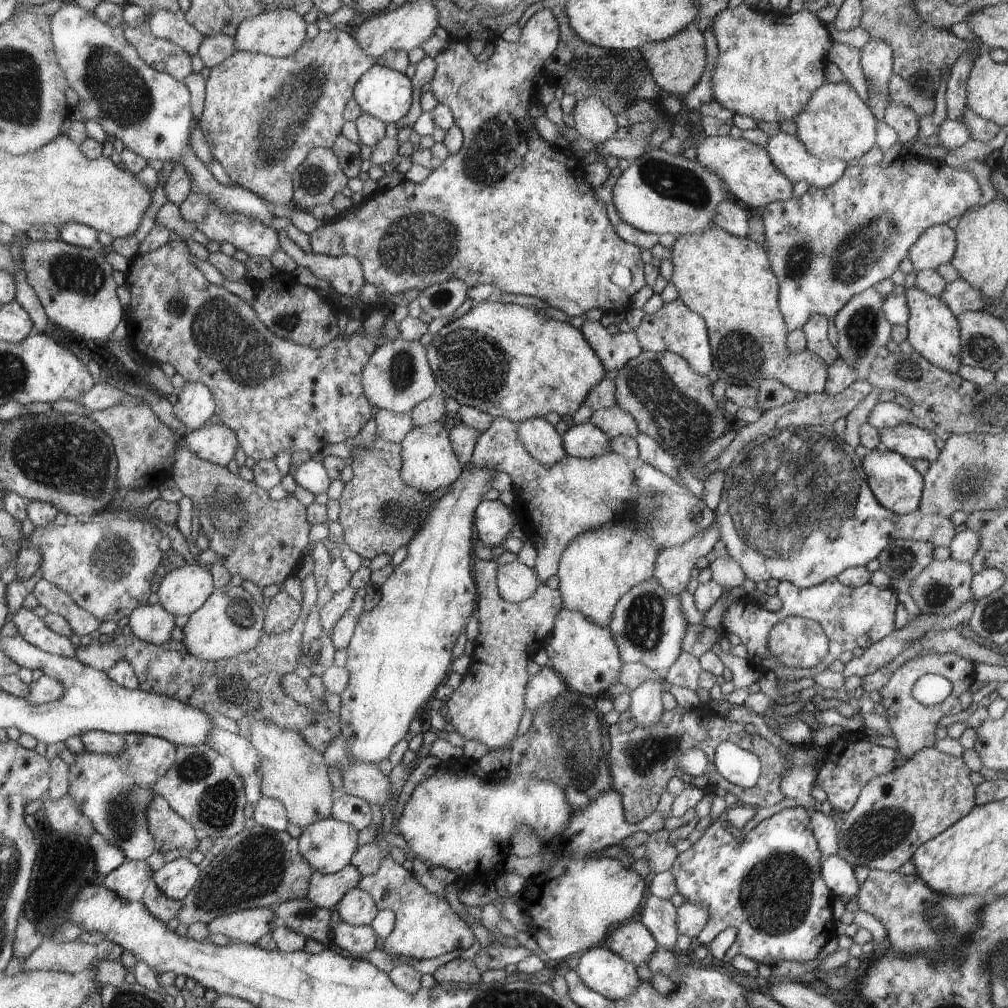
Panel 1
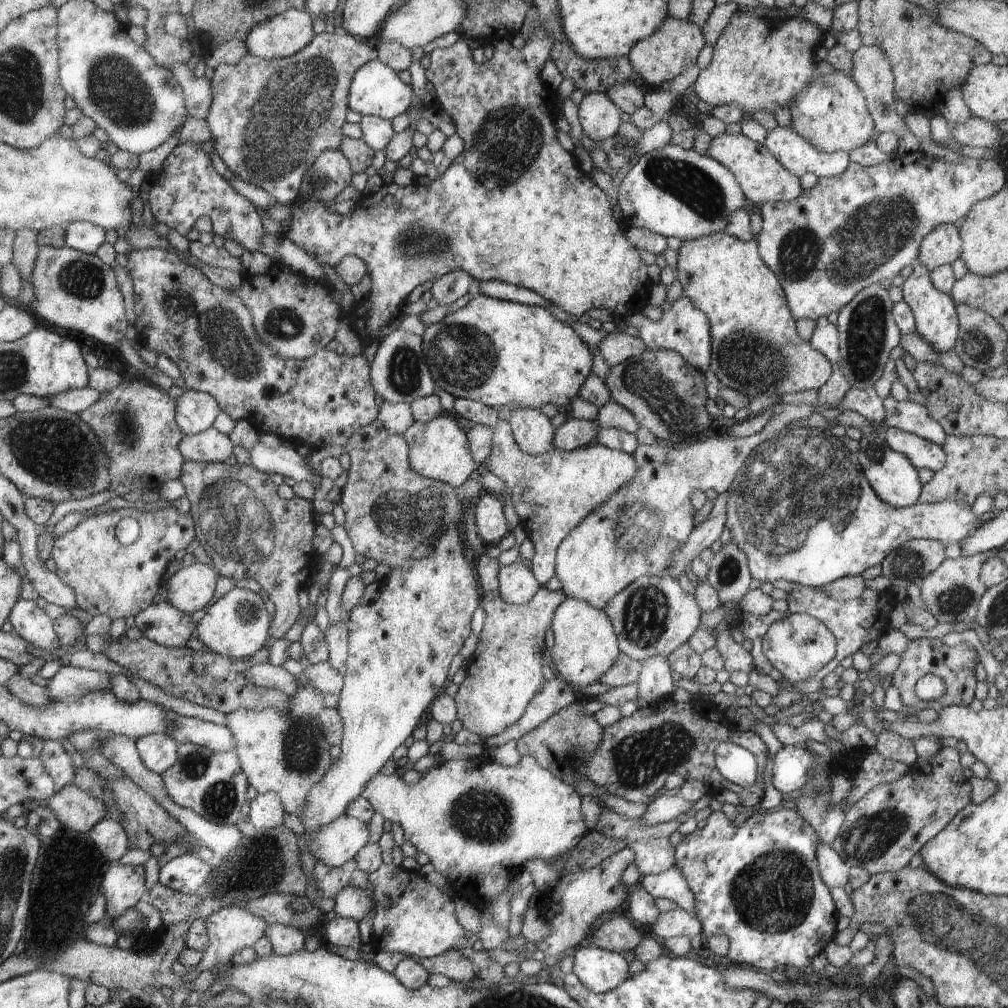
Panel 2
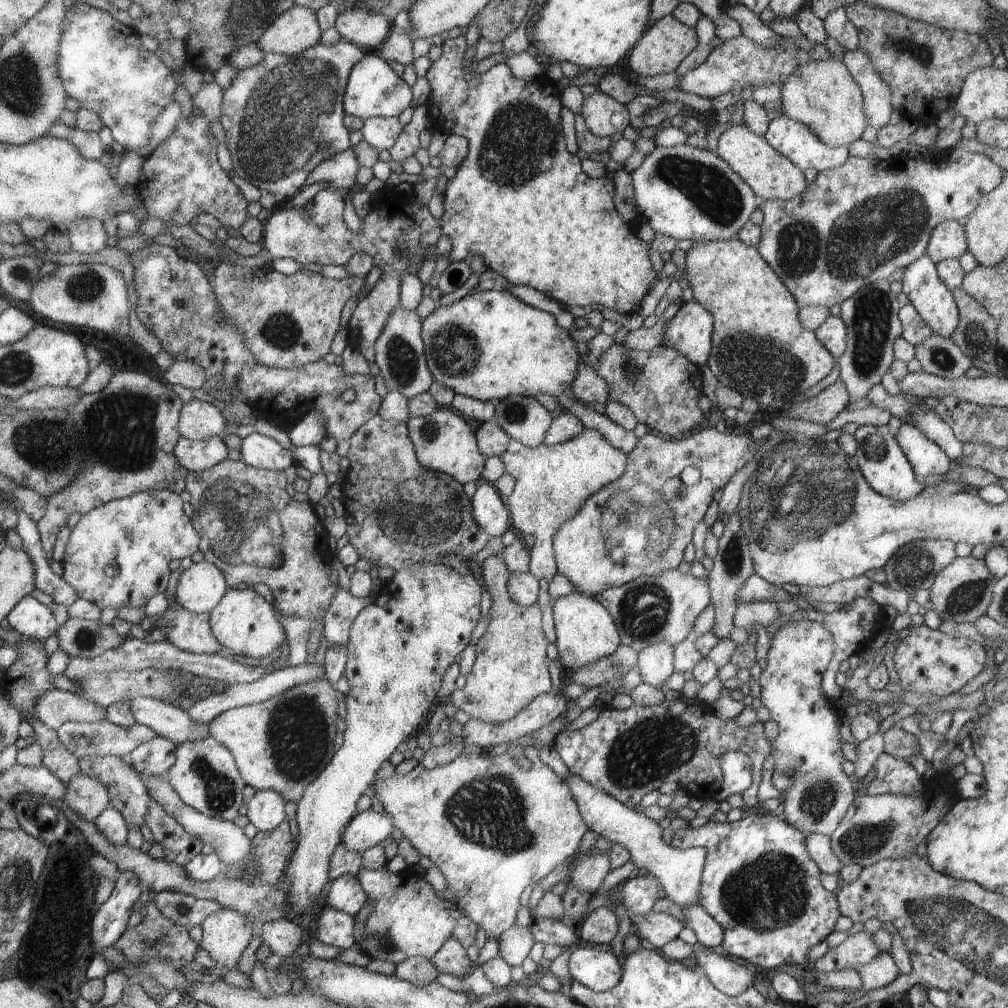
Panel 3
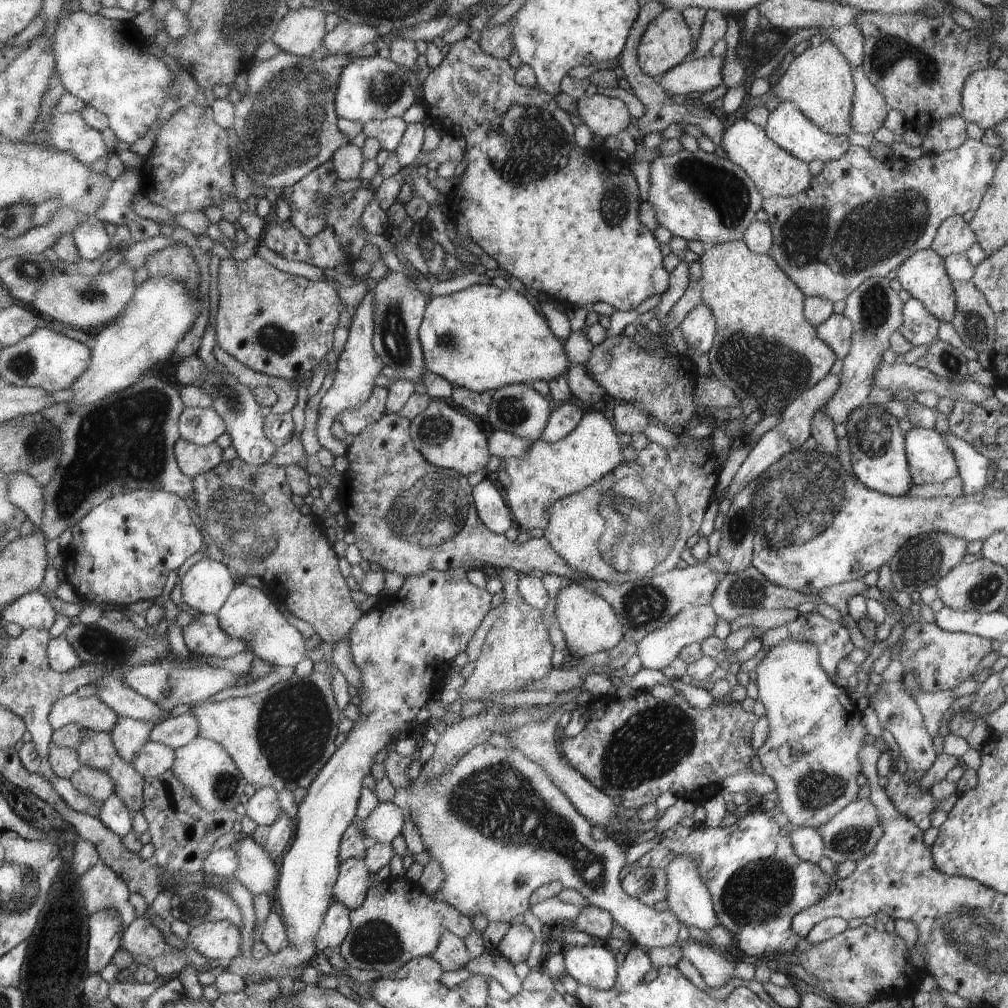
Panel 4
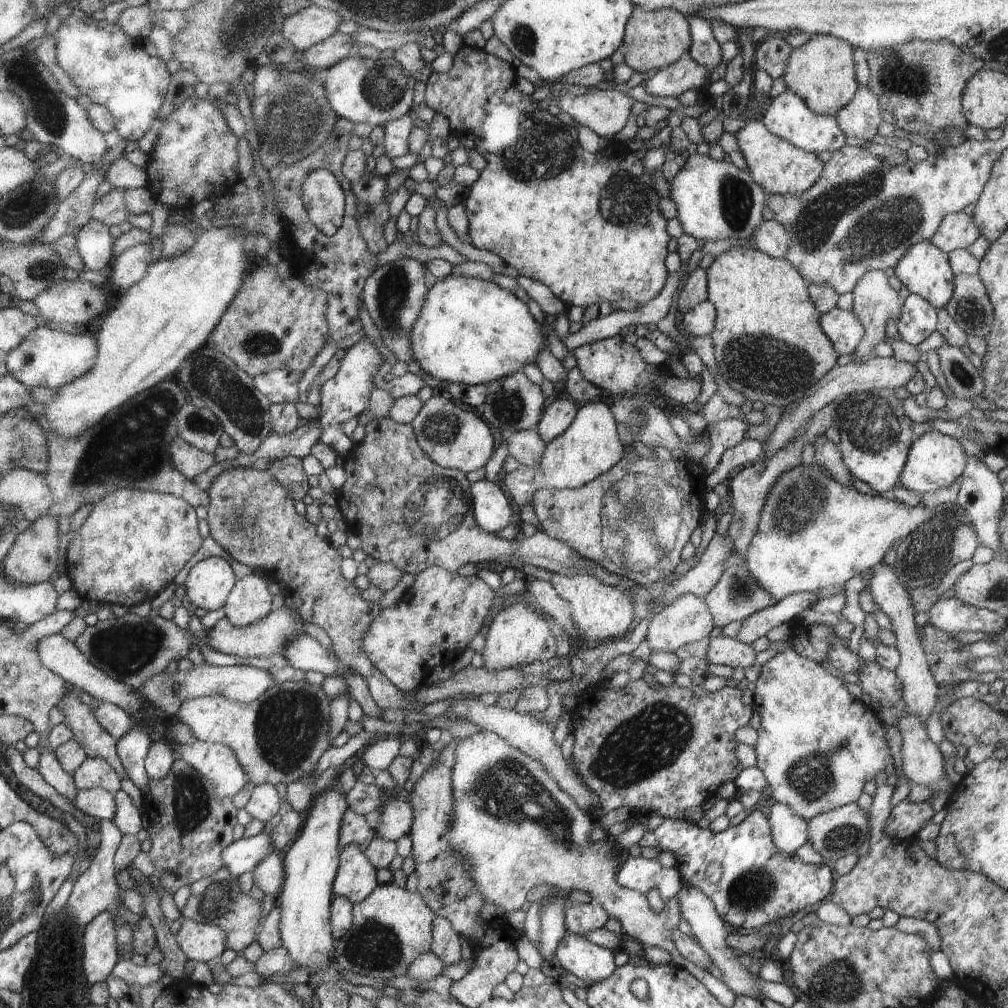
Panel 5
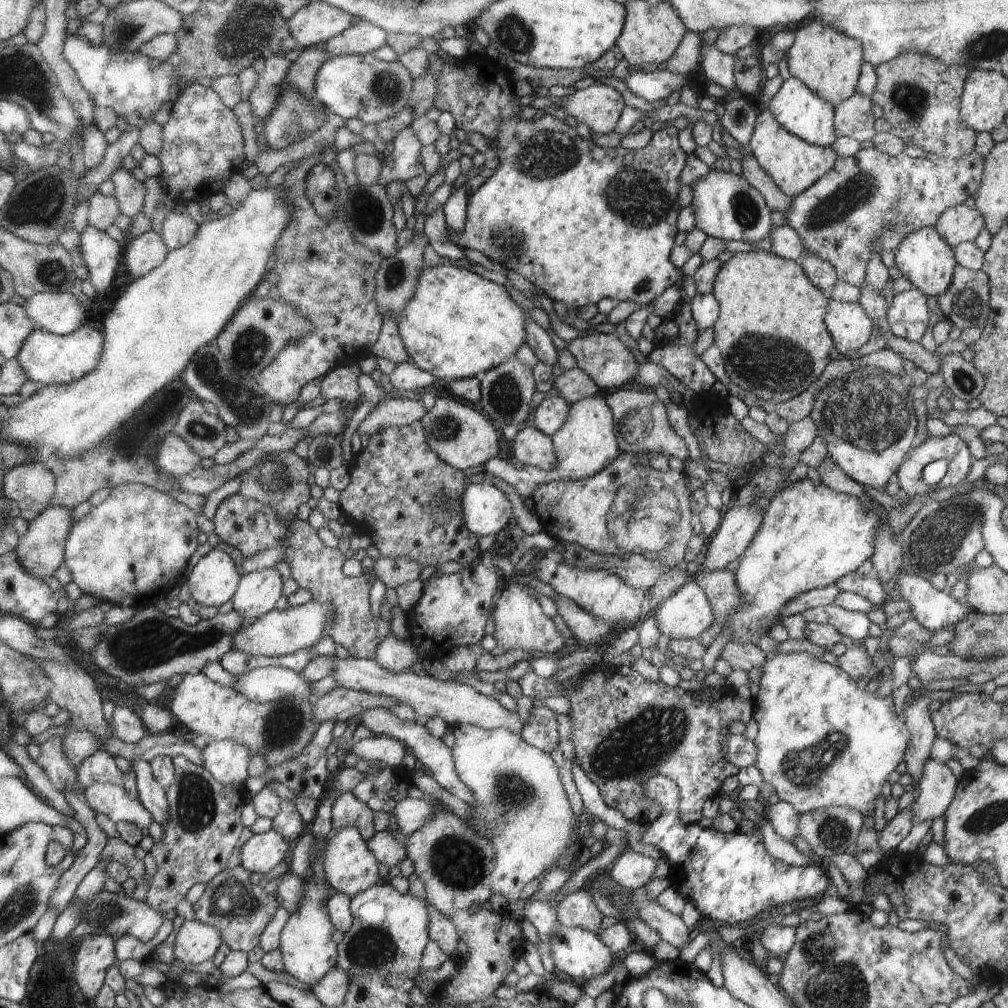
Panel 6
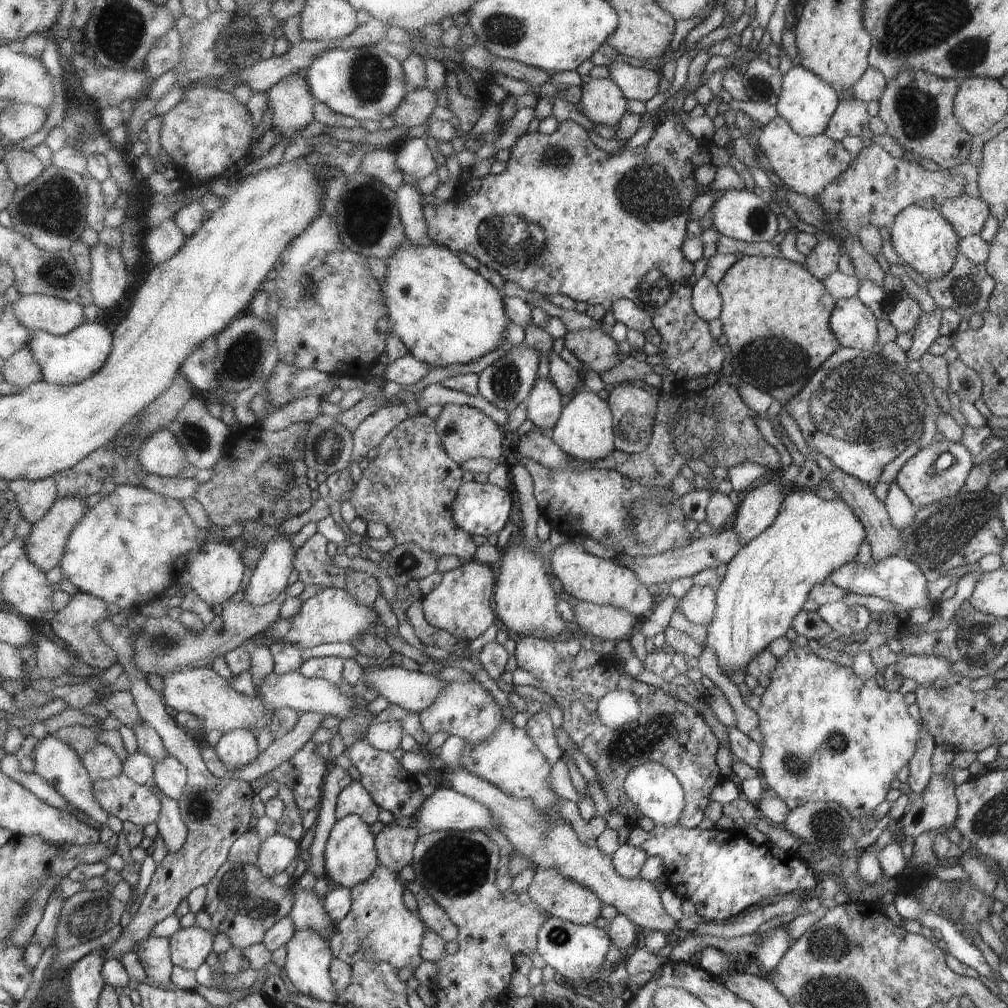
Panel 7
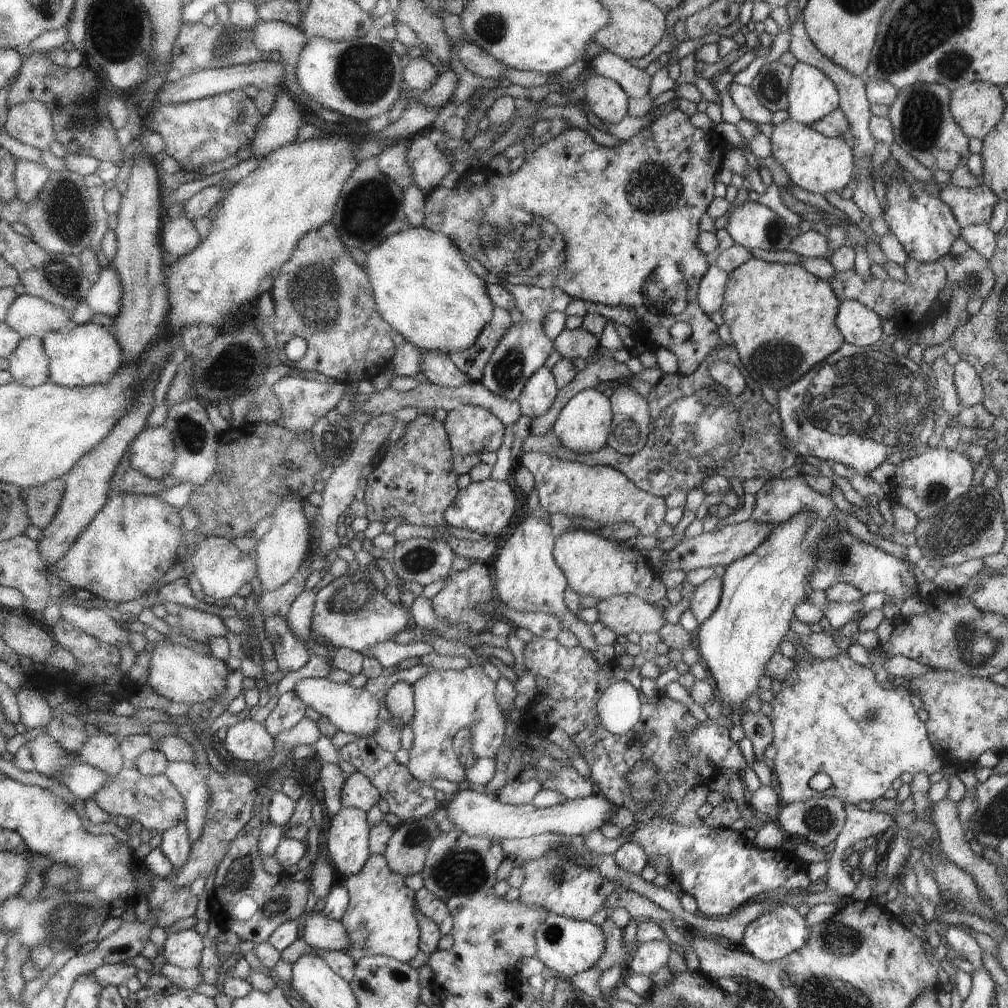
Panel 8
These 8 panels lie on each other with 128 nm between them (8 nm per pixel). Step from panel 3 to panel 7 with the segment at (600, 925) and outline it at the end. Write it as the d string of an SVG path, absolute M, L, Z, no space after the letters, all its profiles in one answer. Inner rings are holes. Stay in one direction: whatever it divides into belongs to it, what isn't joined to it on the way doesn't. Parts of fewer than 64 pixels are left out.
M540 864L534 869L535 875L528 887L529 896L549 917L558 917L578 925L594 924L600 918L602 900L589 887L562 876L556 869L545 869Z

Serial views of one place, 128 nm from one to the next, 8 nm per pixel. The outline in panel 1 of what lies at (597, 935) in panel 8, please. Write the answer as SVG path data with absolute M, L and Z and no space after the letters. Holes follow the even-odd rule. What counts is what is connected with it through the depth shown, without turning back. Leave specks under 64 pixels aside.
M602 947L582 953L577 973L590 988L614 1001L630 997L640 985L634 963Z

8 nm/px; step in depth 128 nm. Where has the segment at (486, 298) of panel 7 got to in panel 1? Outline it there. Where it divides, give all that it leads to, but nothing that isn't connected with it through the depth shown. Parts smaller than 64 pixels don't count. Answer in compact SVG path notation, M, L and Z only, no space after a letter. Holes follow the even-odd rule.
M498 301L480 302L474 305L468 313L463 315L456 321L450 321L447 325L434 335L433 341L426 347L427 359L434 373L438 390L444 391L450 398L454 398L456 402L461 405L466 405L486 414L492 418L504 417L510 419L512 422L521 423L528 421L534 417L544 417L548 412L556 412L560 416L572 416L580 406L585 404L590 392L598 386L598 384L606 379L606 366L598 356L597 351L589 345L589 341L581 330L574 327L570 323L564 321L554 320L546 315L542 310L535 308L523 307L520 305L513 305L512 303L501 303Z

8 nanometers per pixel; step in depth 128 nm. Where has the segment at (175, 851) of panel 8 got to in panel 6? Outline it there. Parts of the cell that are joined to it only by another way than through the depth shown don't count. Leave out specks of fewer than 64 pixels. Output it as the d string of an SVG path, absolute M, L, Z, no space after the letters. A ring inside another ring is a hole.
M134 760L131 763L136 774L139 800L153 815L153 821L163 827L164 824L168 824L170 818L166 789L154 780L150 764L146 760Z

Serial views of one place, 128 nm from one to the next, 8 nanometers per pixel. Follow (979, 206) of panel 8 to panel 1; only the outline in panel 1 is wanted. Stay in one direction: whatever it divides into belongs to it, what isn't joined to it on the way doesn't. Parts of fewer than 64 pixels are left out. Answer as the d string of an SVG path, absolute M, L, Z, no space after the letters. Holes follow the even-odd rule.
M934 225L927 228L916 244L909 250L910 262L915 272L924 269L936 270L938 266L950 263L956 250L955 232L948 225Z

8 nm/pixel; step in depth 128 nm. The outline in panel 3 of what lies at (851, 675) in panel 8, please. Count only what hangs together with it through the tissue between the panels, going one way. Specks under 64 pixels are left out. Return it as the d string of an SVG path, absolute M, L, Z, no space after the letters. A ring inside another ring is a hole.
M800 619L784 623L773 634L768 649L768 666L759 676L762 688L760 696L763 706L771 712L772 720L778 723L780 732L771 744L771 764L774 770L788 773L793 778L792 786L785 792L782 816L798 829L809 833L831 836L845 818L846 810L853 804L854 788L852 780L844 774L842 762L845 760L840 748L838 713L832 708L832 701L823 693L821 680L829 662L833 660L835 644L833 634L821 622Z

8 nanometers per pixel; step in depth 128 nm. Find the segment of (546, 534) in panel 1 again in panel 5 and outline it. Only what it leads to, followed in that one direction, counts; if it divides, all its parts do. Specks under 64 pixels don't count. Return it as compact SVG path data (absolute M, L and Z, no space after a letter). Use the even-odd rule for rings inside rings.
M598 400L598 404L584 403L582 407L580 406L580 410L569 429L560 437L546 443L542 458L532 466L520 465L513 472L507 472L504 476L504 484L510 491L510 496L516 501L516 506L522 508L527 504L533 504L535 494L542 489L577 489L600 477L601 474L608 472L623 459L625 449L626 446L620 440L612 410L606 404L602 404L600 400Z

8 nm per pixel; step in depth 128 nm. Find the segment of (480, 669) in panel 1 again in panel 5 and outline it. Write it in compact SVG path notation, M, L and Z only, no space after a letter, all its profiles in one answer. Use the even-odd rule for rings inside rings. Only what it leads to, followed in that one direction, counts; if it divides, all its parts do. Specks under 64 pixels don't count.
M524 603L508 606L498 612L485 634L486 643L481 652L484 657L483 667L489 671L511 668L525 670L529 663L546 662L556 656L556 638L542 617Z

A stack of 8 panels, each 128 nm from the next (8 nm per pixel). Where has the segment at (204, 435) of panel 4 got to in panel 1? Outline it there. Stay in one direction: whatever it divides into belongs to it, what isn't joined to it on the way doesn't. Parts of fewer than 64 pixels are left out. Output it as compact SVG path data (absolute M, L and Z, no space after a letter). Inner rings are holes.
M185 381L173 402L174 416L186 424L190 431L208 424L216 412L216 396L202 383Z

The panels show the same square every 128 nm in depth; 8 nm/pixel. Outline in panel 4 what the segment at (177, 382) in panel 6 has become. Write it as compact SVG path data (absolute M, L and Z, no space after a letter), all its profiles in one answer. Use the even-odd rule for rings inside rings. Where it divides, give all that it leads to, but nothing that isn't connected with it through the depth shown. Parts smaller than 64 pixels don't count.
M152 374L150 376L142 375L139 378L139 381L134 382L130 386L127 386L124 390L110 394L106 396L106 400L102 399L101 401L94 403L86 403L86 406L78 406L74 408L72 412L72 403L56 403L50 405L49 407L43 408L41 414L44 418L48 419L48 414L50 418L54 418L54 422L58 422L58 426L62 426L61 432L61 462L59 463L58 470L52 481L49 482L48 486L45 489L45 516L42 521L42 526L38 528L47 540L54 540L58 538L60 534L64 533L68 528L73 527L77 522L89 512L90 509L97 507L104 502L106 499L109 499L117 492L130 492L138 489L146 490L161 490L161 491L170 491L172 494L177 494L182 498L195 498L196 487L193 485L194 479L190 478L189 475L186 475L180 467L180 464L176 459L176 444L178 440L181 439L180 435L180 418L181 414L184 412L185 406L180 399L179 391L170 386L168 382L163 382L160 378L156 378Z

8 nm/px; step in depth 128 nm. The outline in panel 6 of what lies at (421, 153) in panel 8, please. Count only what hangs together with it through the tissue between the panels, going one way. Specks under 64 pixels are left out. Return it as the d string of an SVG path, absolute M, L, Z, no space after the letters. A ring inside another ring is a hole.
M406 126L392 140L394 152L384 163L378 185L384 187L394 180L404 181L421 175L425 170L421 156L422 147L422 142L412 132L411 126Z

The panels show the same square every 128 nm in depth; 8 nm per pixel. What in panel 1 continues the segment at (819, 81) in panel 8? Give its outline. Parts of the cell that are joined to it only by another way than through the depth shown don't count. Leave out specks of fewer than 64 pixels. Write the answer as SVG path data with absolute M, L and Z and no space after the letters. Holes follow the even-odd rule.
M781 131L771 136L766 150L774 166L794 184L805 180L811 187L826 189L844 176L847 169L840 159L821 159L810 154L796 135Z

